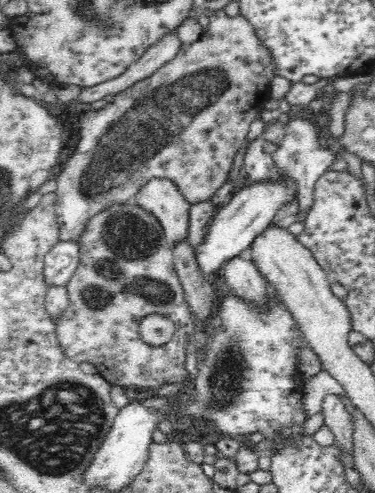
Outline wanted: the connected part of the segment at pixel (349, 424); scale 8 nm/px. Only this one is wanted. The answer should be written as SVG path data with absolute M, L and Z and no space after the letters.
M326 395L321 412L324 416L324 424L333 433L335 444L338 444L342 450L342 461L344 461L345 468L352 468L351 448L354 423L347 407L344 405L344 398L340 395Z

